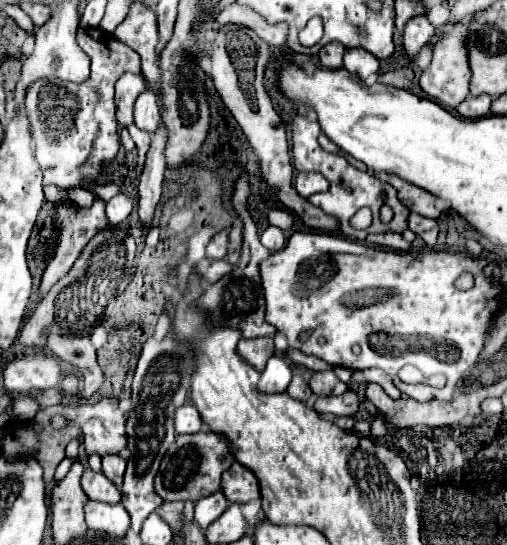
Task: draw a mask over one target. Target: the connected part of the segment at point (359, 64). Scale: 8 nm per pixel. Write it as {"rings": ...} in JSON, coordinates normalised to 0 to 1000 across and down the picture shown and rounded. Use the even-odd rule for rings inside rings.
{"rings":[[[714,86],[710,90],[682,90],[679,127],[706,138],[710,145],[722,145],[730,134],[746,130],[746,105],[718,94]]]}

